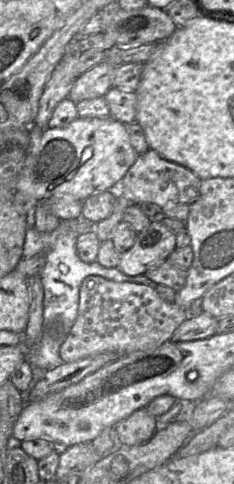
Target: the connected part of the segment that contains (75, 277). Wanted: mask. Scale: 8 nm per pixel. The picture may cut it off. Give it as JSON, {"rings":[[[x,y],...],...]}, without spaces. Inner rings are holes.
{"rings":[[[62,221],[56,229],[48,233],[28,228],[25,234],[23,258],[29,259],[36,255],[45,256],[45,265],[39,273],[44,288],[42,337],[38,345],[26,347],[26,360],[37,371],[46,372],[62,364],[59,350],[74,325],[78,315],[79,290],[83,280],[91,275],[97,275],[114,282],[131,282],[147,285],[154,289],[154,282],[145,274],[128,276],[118,267],[105,268],[97,261],[83,262],[76,252],[78,234],[74,230],[75,221]]]}

